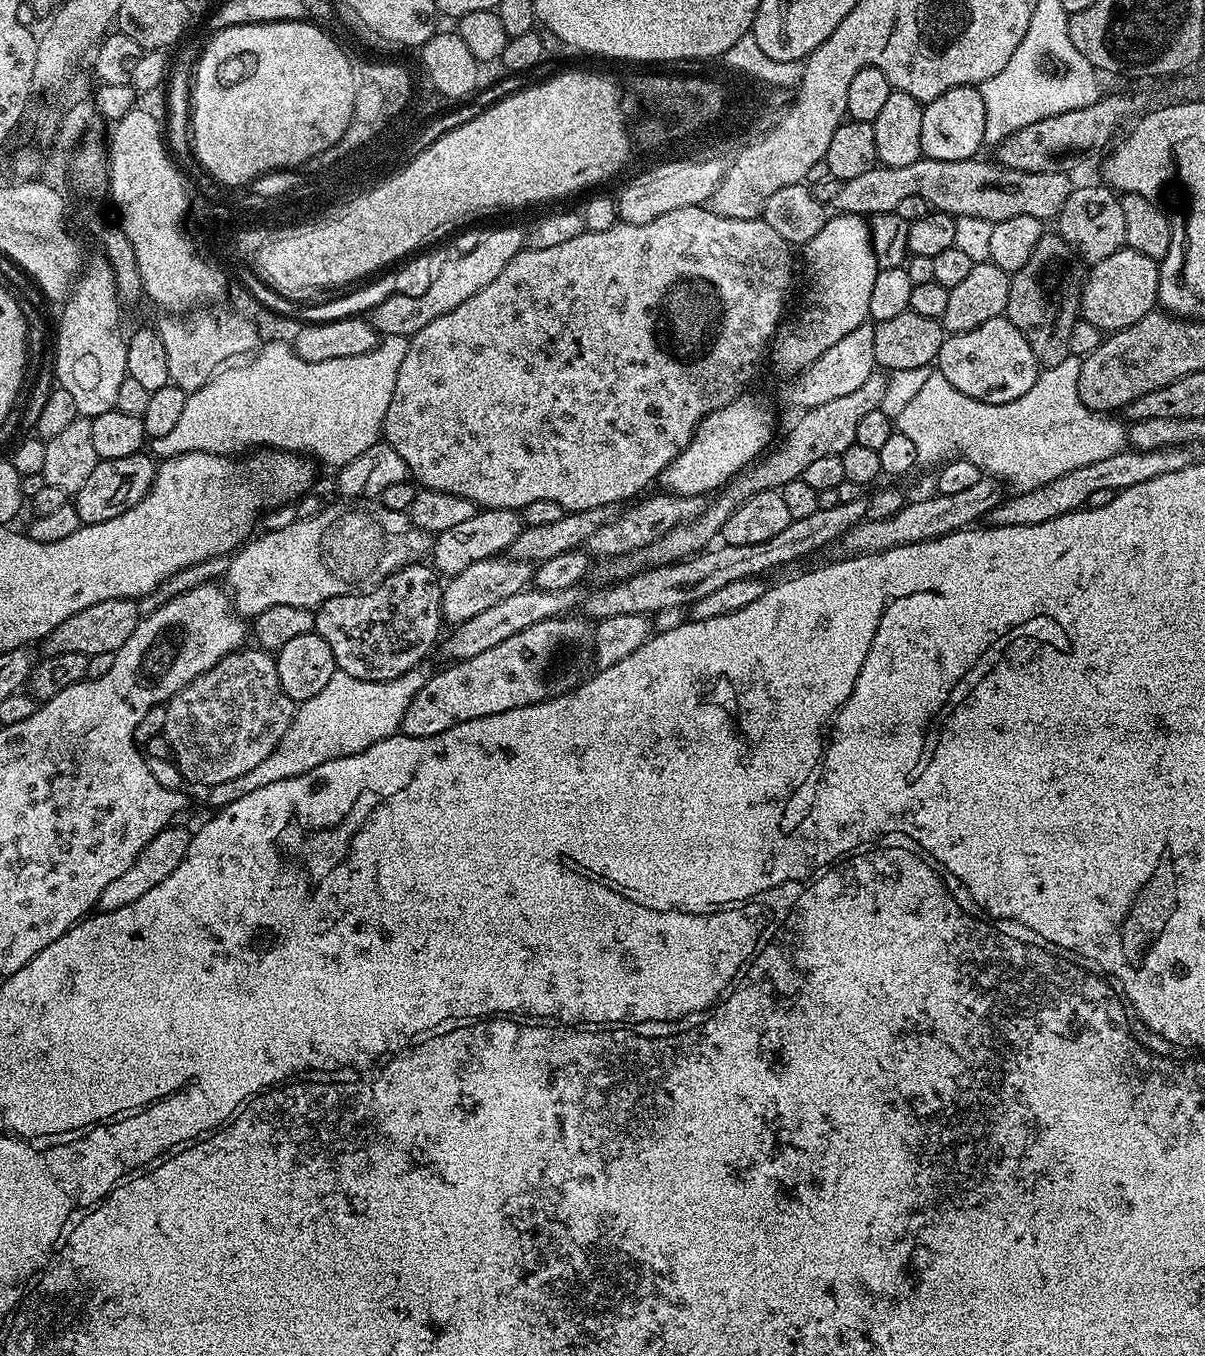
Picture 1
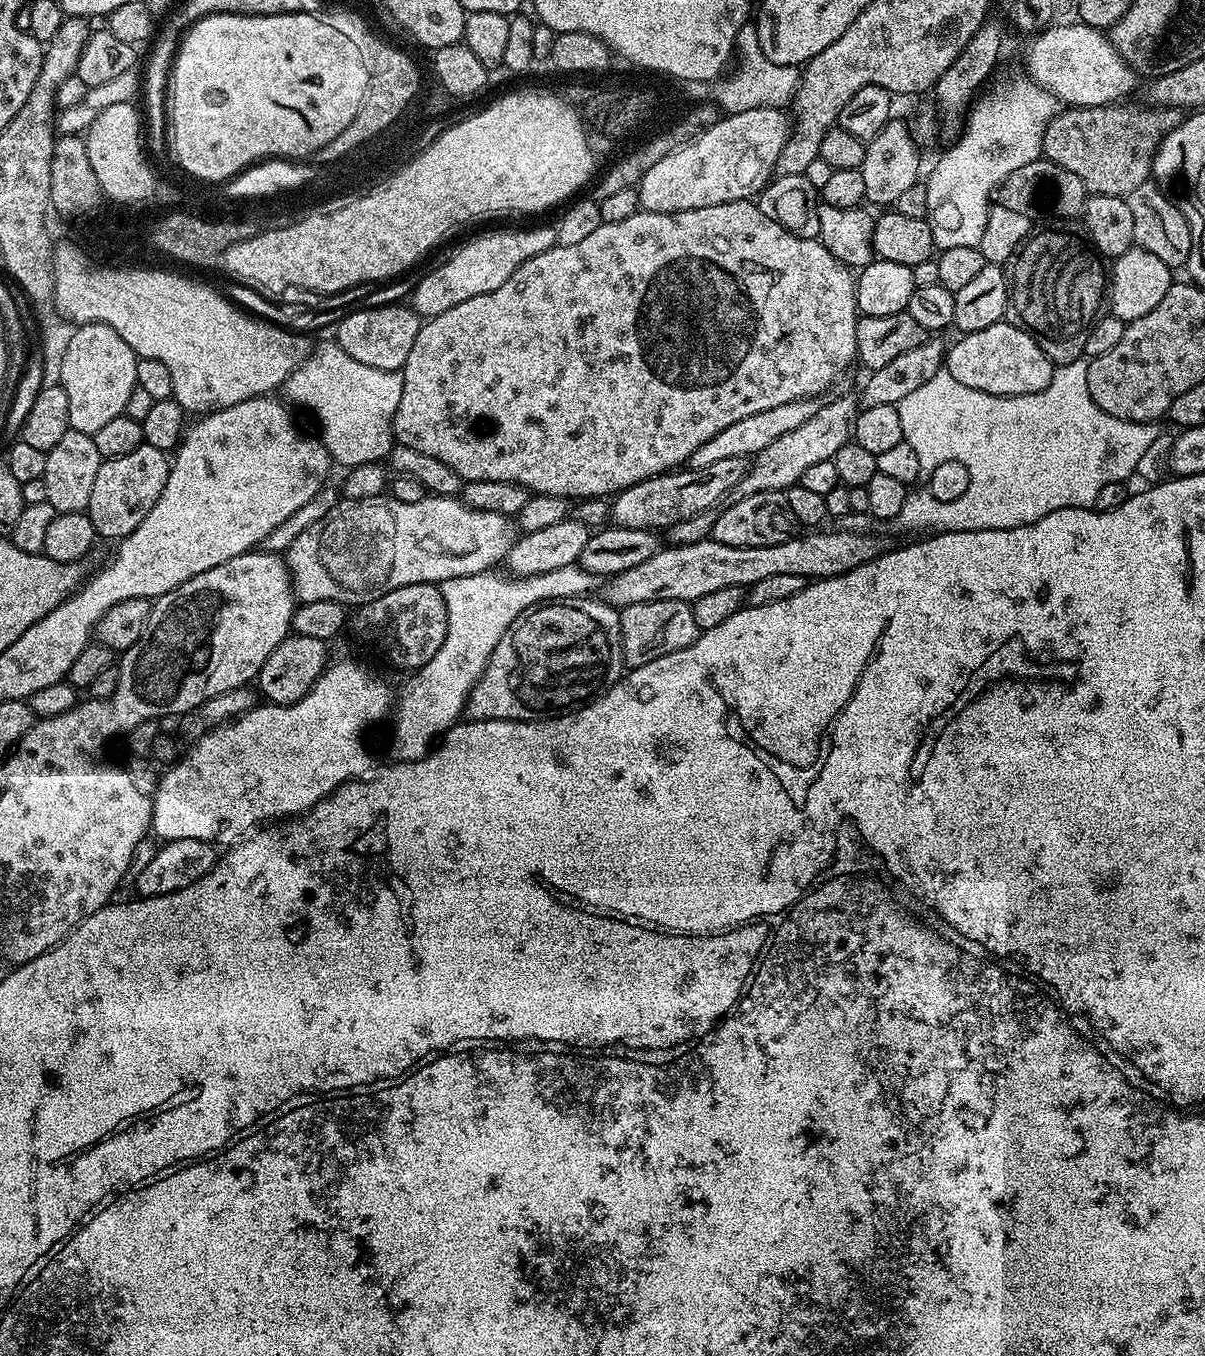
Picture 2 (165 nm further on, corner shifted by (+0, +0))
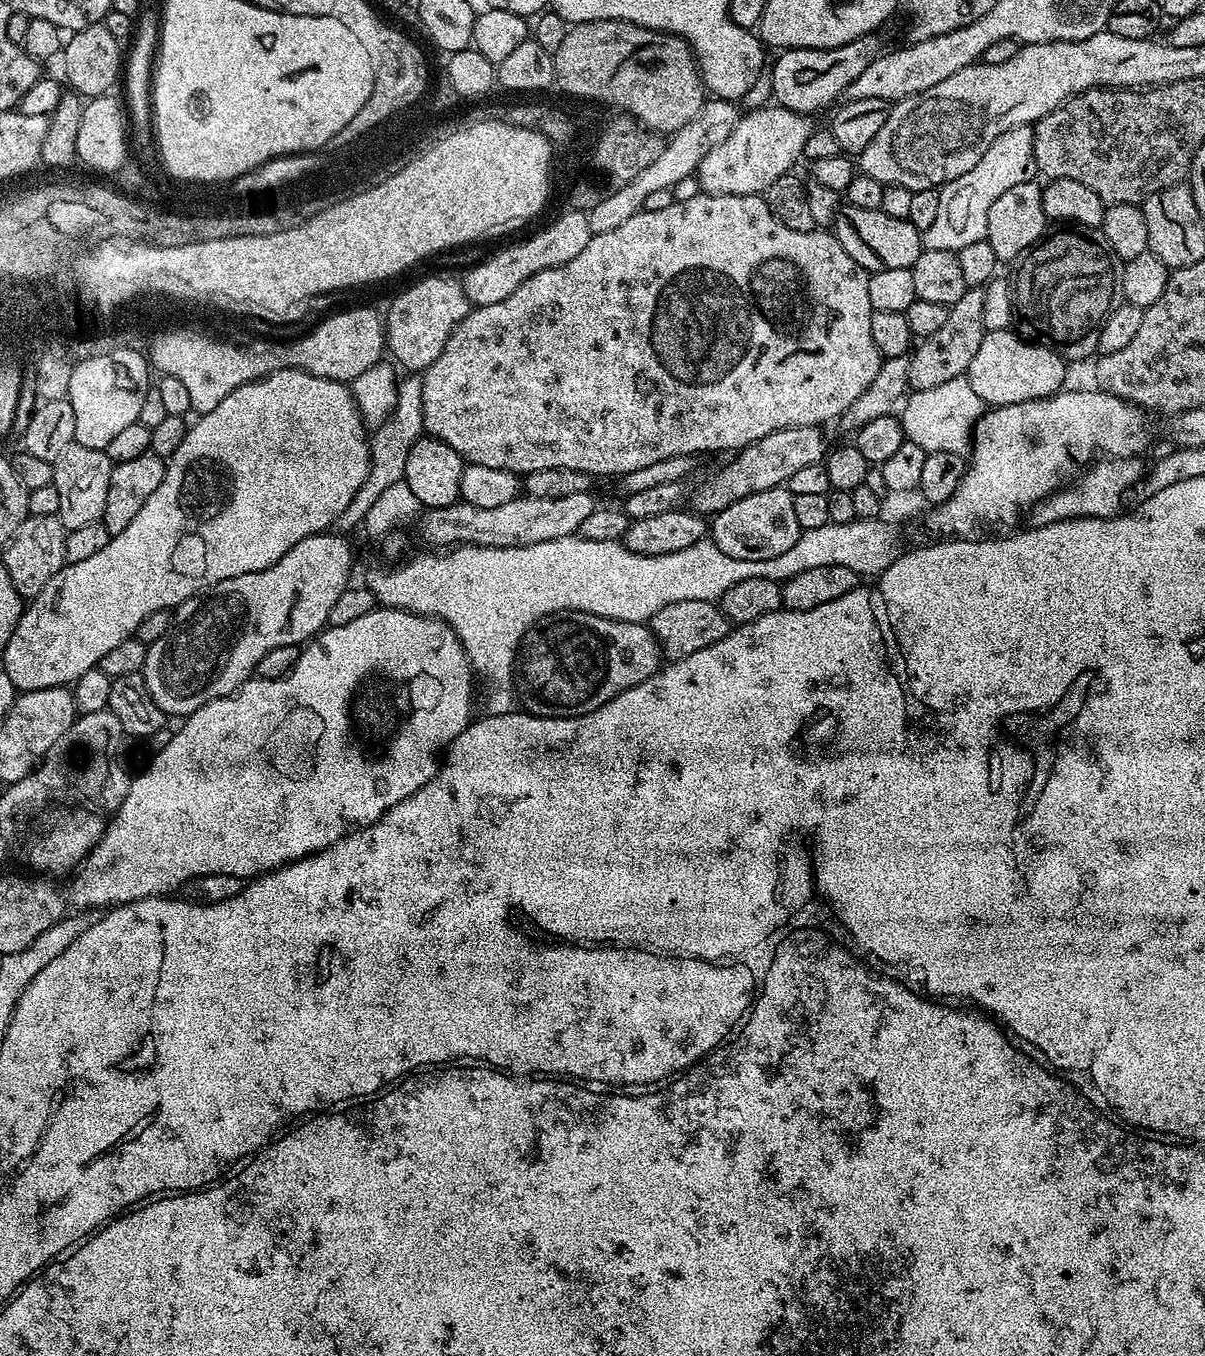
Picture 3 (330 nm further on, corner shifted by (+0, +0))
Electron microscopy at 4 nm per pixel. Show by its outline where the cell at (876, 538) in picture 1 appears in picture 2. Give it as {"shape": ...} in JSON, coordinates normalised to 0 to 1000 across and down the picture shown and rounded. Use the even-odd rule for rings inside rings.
{"shape":[[[674,391],[671,395],[659,394],[646,403],[602,403],[590,397],[575,401],[563,401],[549,403],[543,412],[538,412],[530,417],[525,417],[516,423],[507,426],[500,437],[500,442],[512,449],[523,447],[526,444],[543,444],[544,442],[570,442],[583,441],[593,435],[603,434],[623,434],[626,429],[645,423],[662,423],[668,429],[685,428],[690,425],[698,425],[731,409],[730,398],[720,395],[717,391],[696,391],[697,392],[680,392]]]}

